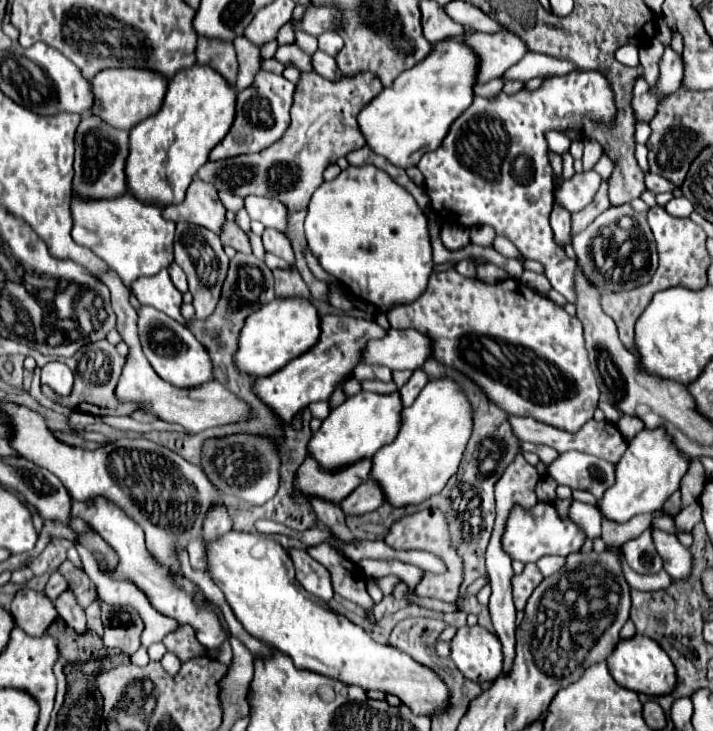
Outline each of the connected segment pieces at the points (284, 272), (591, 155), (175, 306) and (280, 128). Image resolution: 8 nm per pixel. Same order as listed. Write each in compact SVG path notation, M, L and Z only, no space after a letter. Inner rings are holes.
M296 267L274 269L276 297L310 297L310 291Z
M592 139L584 141L584 159L582 159L584 161L584 169L594 169L594 165L600 159L600 155L602 155L602 147L600 147L598 141L592 141Z
M162 269L158 275L154 275L154 279L136 279L130 285L130 289L140 303L166 313L168 317L176 319L178 323L184 323L184 317L180 315L182 293L172 285L166 269Z
M258 71L254 85L238 93L238 115L234 127L230 129L226 139L218 143L218 147L214 147L210 159L220 161L244 153L256 153L276 143L290 125L290 107L294 103L294 91L296 85L284 79L282 75L270 71Z

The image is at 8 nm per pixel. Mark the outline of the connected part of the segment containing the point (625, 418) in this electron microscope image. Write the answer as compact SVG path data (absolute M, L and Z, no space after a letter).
M622 415L616 425L622 431L622 437L626 437L626 439L632 439L638 431L644 429L644 423L640 419L636 419L636 417L630 417L630 415Z

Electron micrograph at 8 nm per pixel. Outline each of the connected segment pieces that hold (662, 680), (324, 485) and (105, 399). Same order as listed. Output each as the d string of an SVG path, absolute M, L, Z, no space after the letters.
M636 635L630 641L620 641L616 645L614 653L608 657L608 667L618 685L622 685L630 691L636 691L636 693L644 693L648 697L670 695L678 683L676 667L672 665L666 651L662 651L662 647L658 647L658 643L654 643L652 639L646 639L644 635Z
M306 455L296 475L296 489L302 495L318 495L320 499L340 503L370 477L370 469L372 459L360 459L336 471L326 471L312 455Z
M106 339L84 345L70 359L64 359L64 363L74 373L74 391L72 391L70 399L66 399L66 403L64 403L66 407L74 407L74 411L90 413L94 417L104 417L104 415L132 415L134 411L138 411L136 405L118 401L118 397L114 393L118 377L122 373L122 367L124 367L126 359L122 355L118 355L116 347L110 345Z

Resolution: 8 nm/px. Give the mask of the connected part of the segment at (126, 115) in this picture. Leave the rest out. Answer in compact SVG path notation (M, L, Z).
M104 69L100 71L92 81L96 105L92 107L92 113L98 113L106 123L112 127L132 129L142 119L148 119L150 115L158 113L168 89L168 79L162 77L156 71L148 69Z

